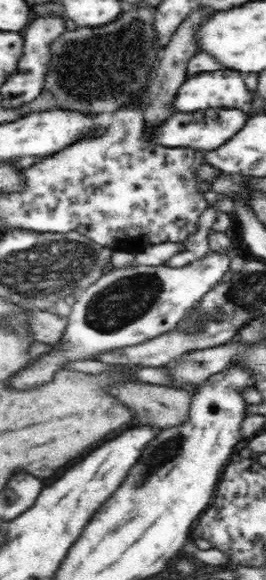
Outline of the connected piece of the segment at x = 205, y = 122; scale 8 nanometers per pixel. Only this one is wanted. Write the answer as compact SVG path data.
M208 109L198 113L172 113L168 118L155 124L145 125L143 121L143 136L156 146L184 146L202 151L210 151L222 147L230 141L247 123L247 118L237 109Z

